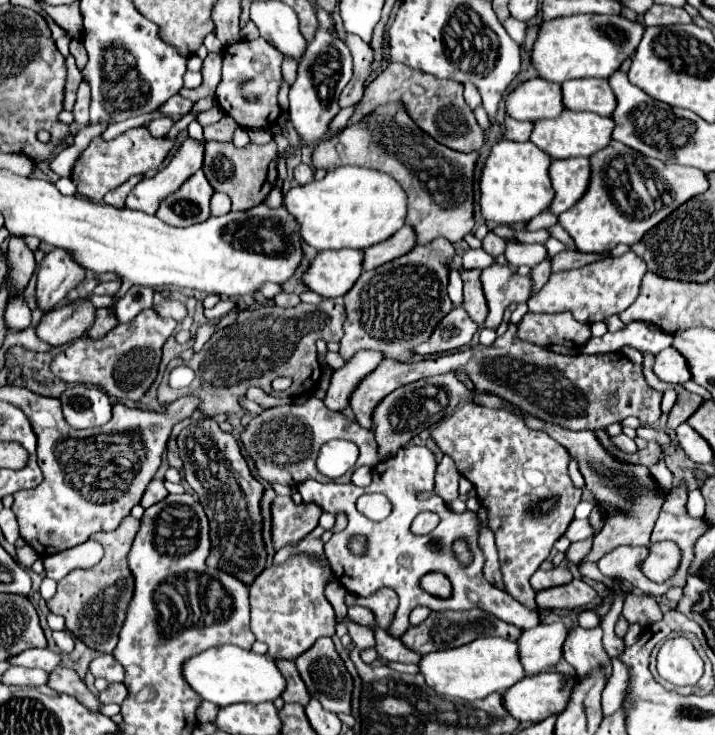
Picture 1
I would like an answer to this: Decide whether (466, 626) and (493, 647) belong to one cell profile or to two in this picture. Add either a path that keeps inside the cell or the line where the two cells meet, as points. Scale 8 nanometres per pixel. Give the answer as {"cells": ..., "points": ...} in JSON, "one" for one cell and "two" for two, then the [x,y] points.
{"cells":"two","points":[[422,655],[438,650],[458,648],[458,646],[469,644],[478,638],[489,635],[517,641]]}

